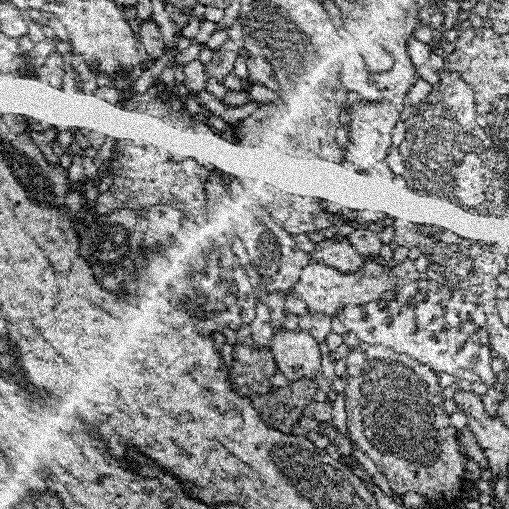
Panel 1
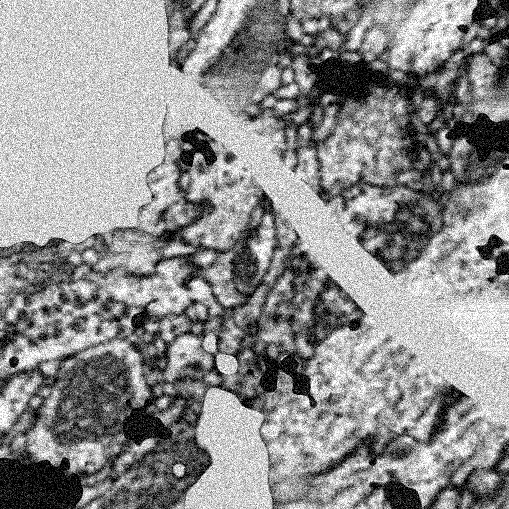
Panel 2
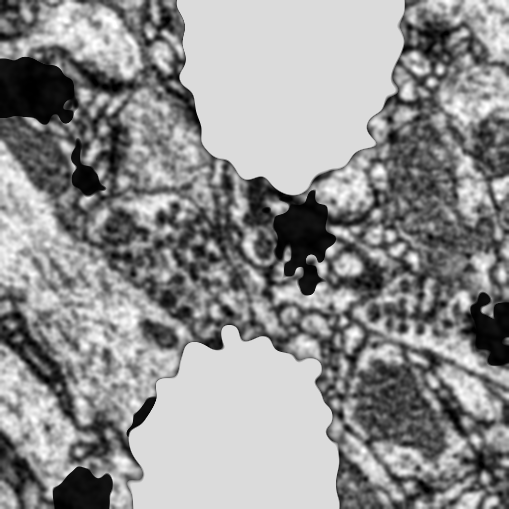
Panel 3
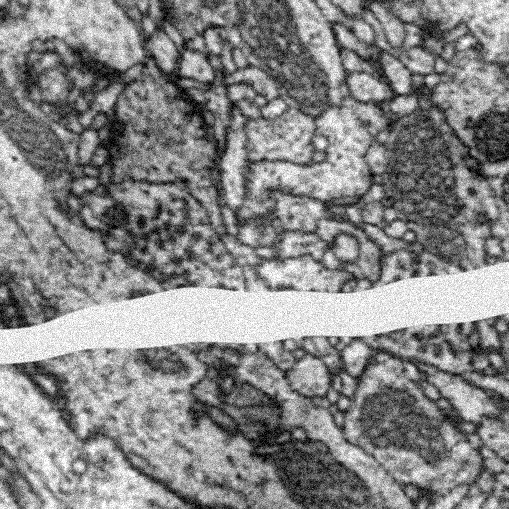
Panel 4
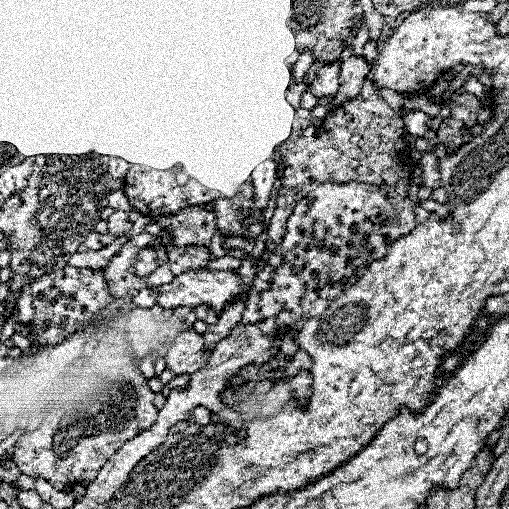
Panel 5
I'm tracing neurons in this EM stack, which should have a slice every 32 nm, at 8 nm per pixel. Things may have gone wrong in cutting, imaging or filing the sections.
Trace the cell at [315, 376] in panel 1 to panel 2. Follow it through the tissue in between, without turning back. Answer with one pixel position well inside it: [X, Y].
[191, 357]

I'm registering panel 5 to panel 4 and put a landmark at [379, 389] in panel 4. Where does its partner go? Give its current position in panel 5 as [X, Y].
[119, 367]

